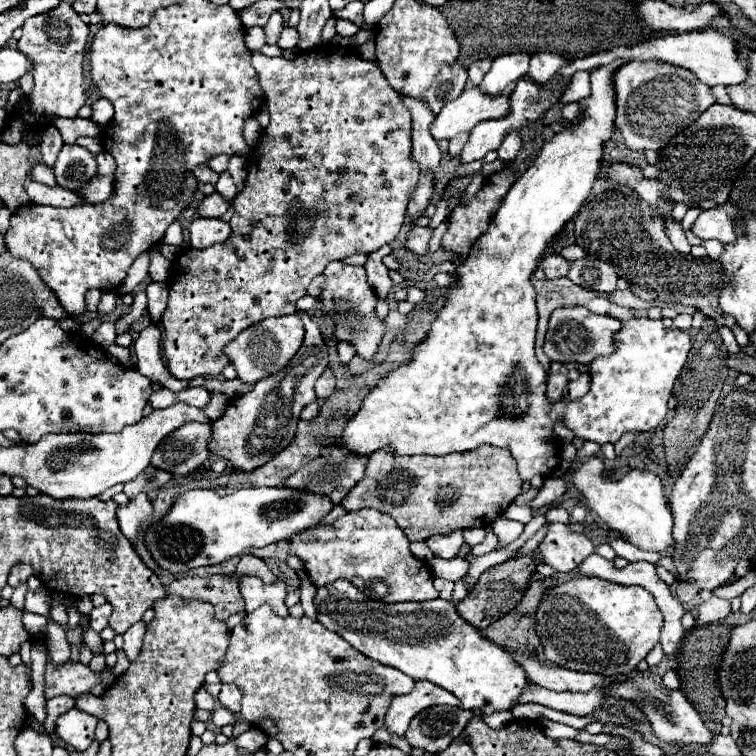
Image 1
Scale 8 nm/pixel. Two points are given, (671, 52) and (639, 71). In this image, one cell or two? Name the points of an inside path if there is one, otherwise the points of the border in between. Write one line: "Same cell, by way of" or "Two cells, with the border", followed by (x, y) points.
Two cells, with the border (627, 62), (633, 60), (658, 60), (660, 63), (687, 68), (687, 70), (694, 72), (695, 76), (703, 84), (712, 87)

